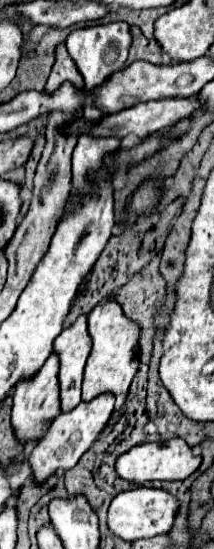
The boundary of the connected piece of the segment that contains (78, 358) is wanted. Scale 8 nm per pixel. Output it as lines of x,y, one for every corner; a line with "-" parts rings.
80,315
72,327
66,327
54,341
54,351
60,355
60,399
62,411
74,409
80,399
80,385
86,359
92,349
92,337
88,333
88,319

